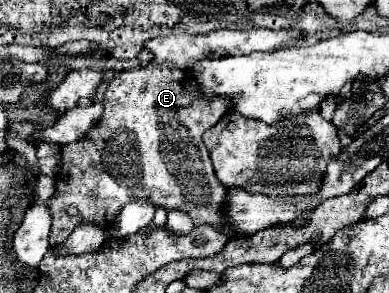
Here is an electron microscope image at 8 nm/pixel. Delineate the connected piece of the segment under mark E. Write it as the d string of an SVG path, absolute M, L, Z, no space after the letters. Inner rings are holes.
M153 60L147 66L123 70L117 78L111 80L105 92L105 112L97 126L93 126L81 142L63 146L61 170L55 180L55 194L49 202L53 216L53 226L49 234L51 246L59 246L61 242L65 242L81 220L89 220L103 228L109 228L127 202L145 196L149 196L155 206L179 208L189 212L193 224L213 224L227 236L233 236L231 228L223 224L221 214L227 188L215 176L209 150L201 140L201 134L215 126L229 108L231 100L227 96L205 96L191 70L181 70L169 62ZM65 206L75 206L81 218L75 220L73 216L67 216Z

